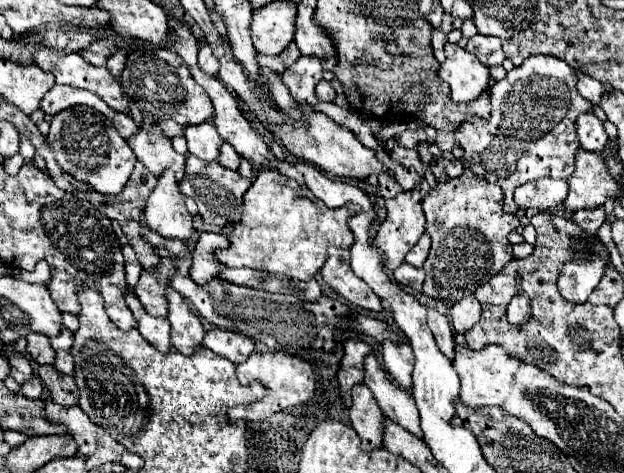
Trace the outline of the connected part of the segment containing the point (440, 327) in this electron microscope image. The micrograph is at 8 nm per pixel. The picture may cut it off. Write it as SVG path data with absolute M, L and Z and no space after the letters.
M429 310L429 328L439 344L439 350L449 358L453 360L455 358L455 338L453 338L453 332L451 332L451 326L449 326L449 320L435 312L435 310Z

